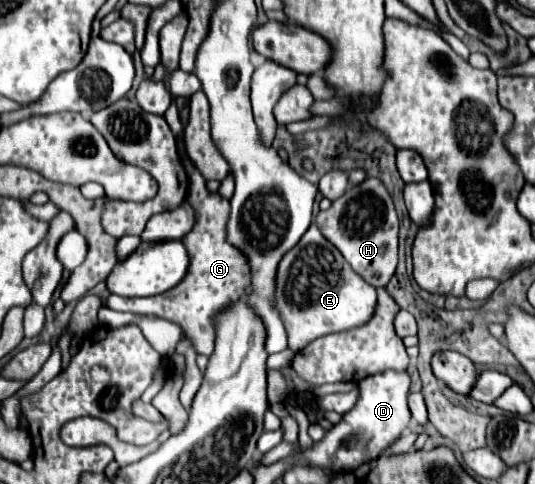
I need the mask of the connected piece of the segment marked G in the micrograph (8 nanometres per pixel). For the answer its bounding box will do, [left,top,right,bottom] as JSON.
[108,156,248,356]

